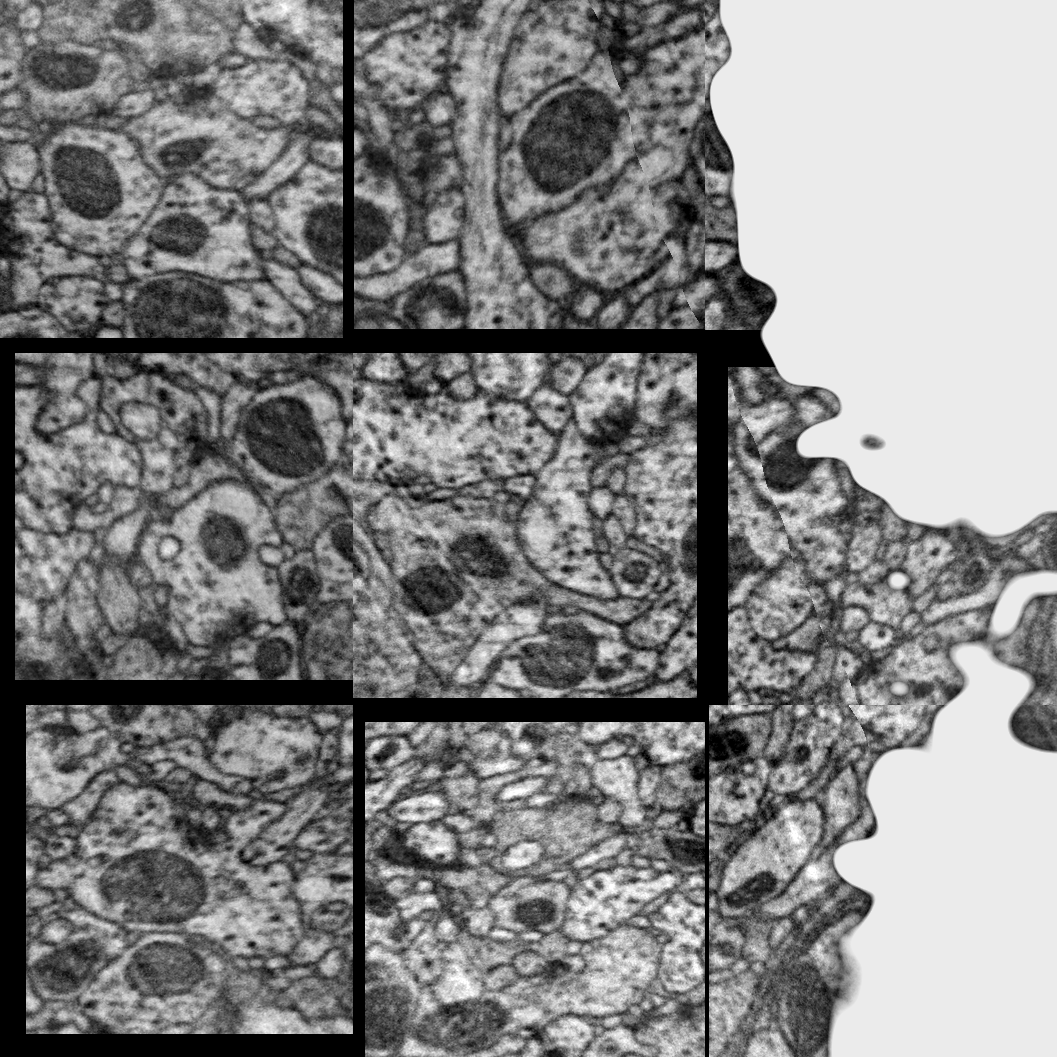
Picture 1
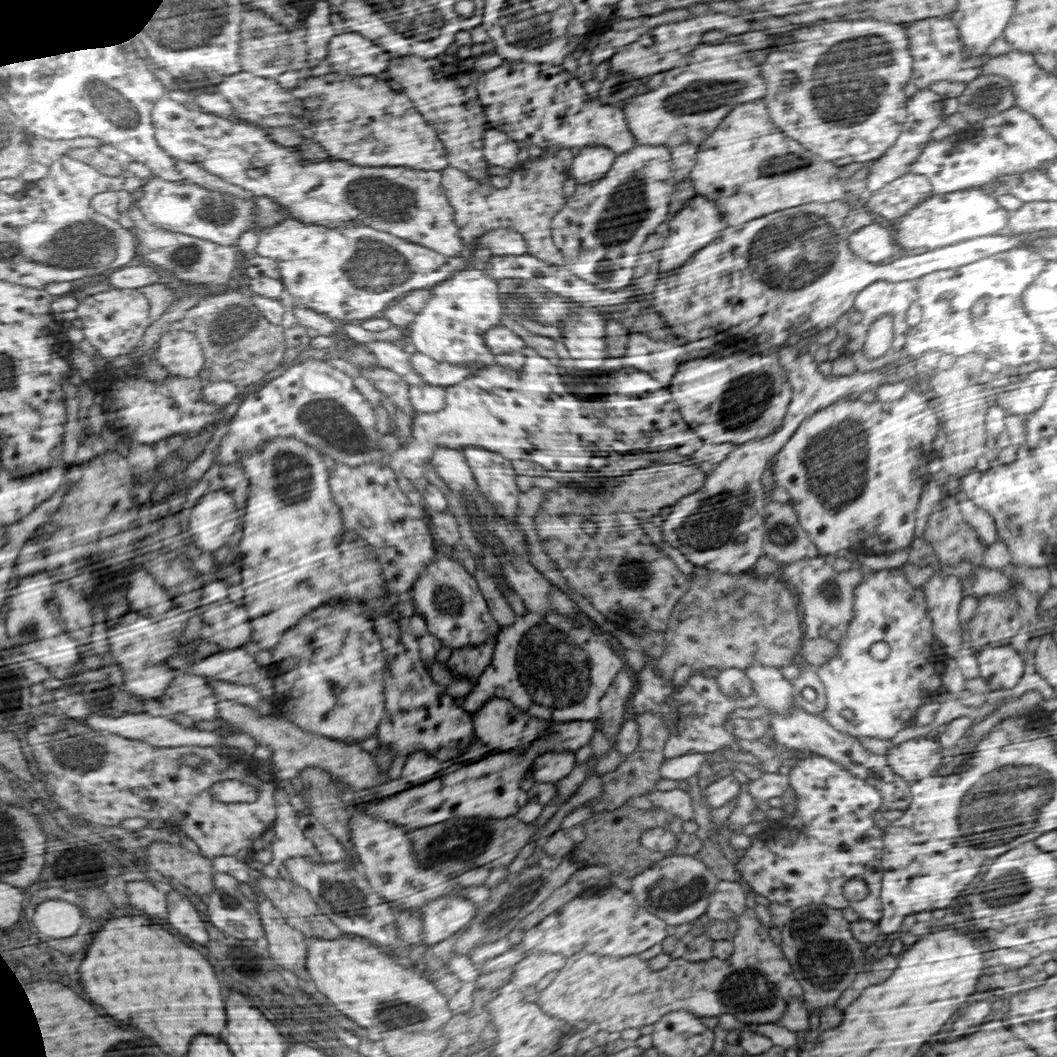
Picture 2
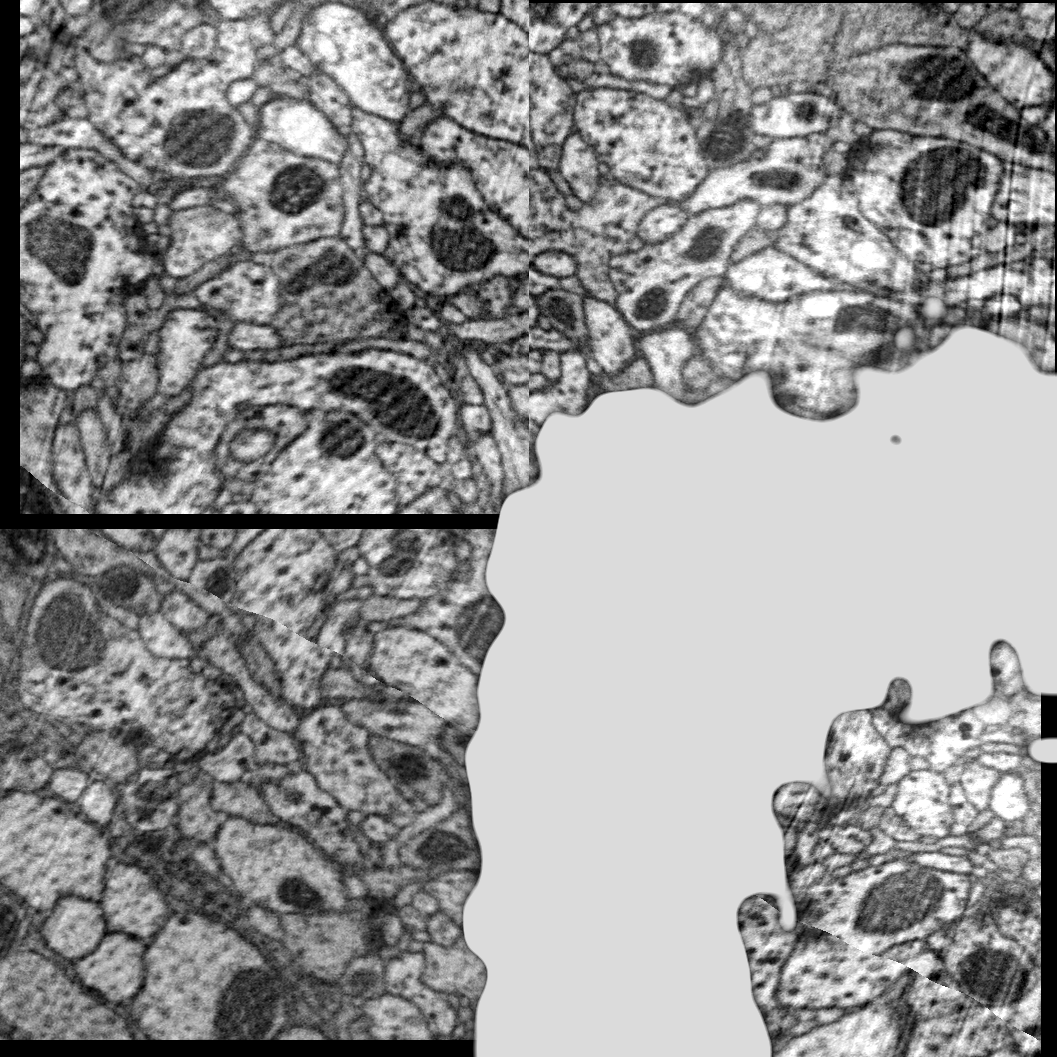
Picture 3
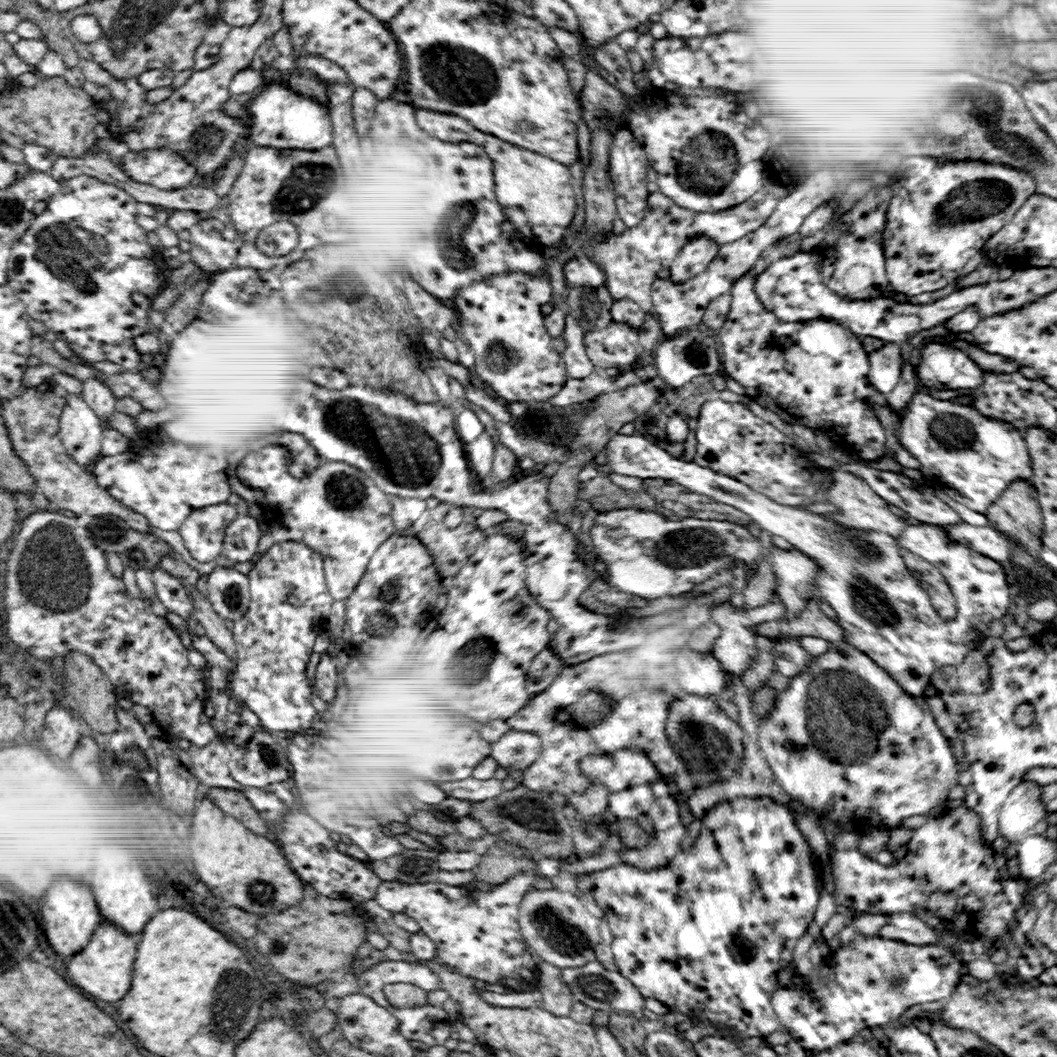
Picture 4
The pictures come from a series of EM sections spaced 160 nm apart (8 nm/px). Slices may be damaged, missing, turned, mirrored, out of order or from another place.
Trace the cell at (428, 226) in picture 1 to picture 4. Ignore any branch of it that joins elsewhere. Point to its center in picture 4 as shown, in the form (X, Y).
(583, 272)

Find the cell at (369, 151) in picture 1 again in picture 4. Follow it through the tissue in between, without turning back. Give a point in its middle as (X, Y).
(684, 305)

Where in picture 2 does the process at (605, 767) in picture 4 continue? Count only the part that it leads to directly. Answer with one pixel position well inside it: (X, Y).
(686, 765)

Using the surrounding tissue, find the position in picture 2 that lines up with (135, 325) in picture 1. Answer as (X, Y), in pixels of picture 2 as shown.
(837, 245)

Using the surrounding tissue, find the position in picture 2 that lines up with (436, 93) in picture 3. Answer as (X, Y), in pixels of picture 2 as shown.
(302, 150)

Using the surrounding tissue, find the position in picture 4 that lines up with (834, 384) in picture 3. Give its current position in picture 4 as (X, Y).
(797, 401)

